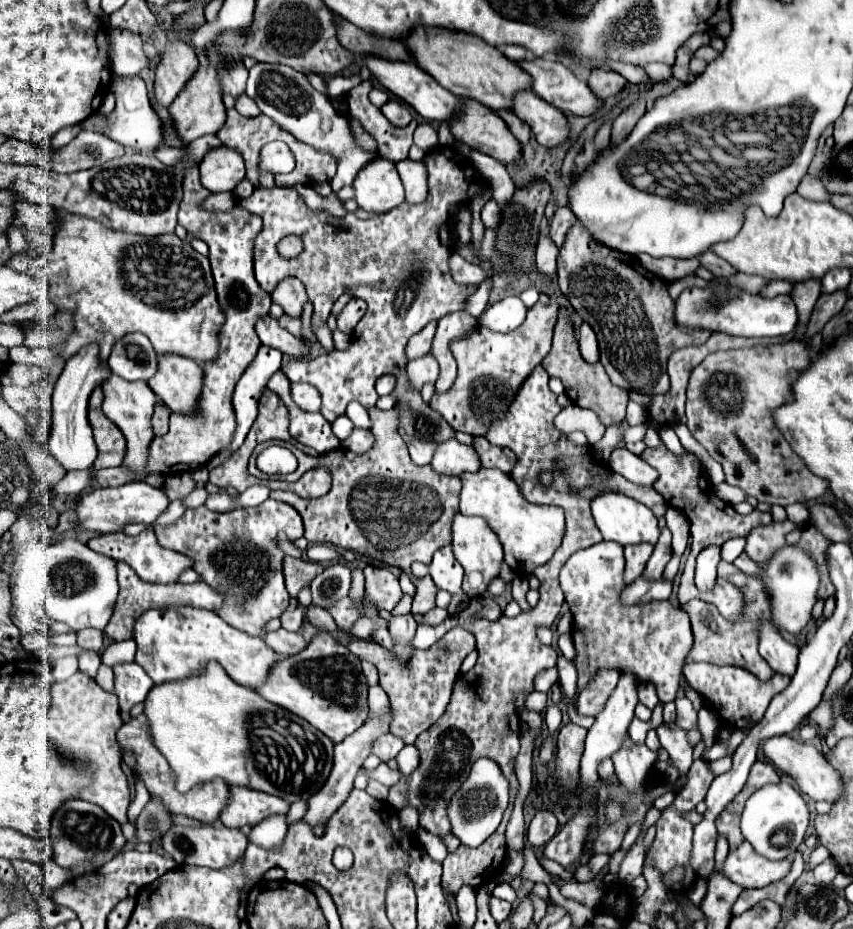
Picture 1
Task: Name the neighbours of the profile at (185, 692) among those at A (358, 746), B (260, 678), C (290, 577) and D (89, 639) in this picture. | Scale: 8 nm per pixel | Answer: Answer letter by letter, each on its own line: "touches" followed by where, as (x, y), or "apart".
A: touches (327, 777)
B: touches (204, 670)
C: apart
D: apart

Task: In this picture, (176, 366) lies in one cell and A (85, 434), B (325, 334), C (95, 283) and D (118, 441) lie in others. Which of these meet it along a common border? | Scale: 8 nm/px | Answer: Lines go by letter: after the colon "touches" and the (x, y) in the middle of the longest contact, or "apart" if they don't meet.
A: apart
B: apart
C: touches (182, 356)
D: apart

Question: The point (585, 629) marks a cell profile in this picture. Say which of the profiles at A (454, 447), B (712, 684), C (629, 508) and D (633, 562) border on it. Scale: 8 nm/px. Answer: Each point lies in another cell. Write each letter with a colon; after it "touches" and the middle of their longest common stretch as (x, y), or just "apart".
A: apart
B: touches (682, 672)
C: touches (613, 541)
D: touches (624, 566)

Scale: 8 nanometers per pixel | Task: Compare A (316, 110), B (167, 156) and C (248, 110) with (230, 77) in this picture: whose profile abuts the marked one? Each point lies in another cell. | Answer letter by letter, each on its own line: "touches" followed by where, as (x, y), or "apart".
A: touches (246, 81)
B: apart
C: touches (237, 99)

